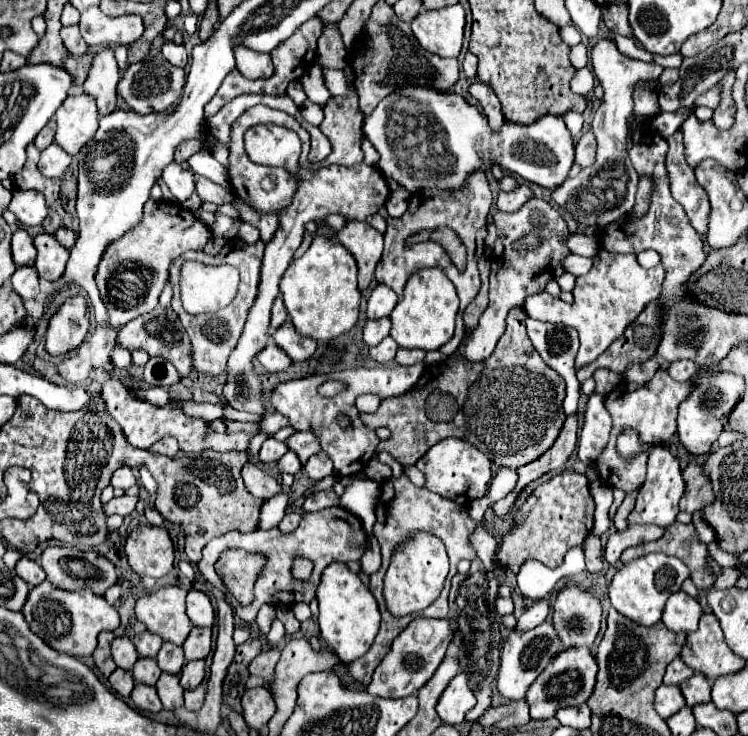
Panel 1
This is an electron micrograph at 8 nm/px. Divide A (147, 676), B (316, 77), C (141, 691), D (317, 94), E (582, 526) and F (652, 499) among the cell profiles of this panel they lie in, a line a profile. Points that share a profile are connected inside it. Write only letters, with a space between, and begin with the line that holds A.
A
B D
C
E
F

